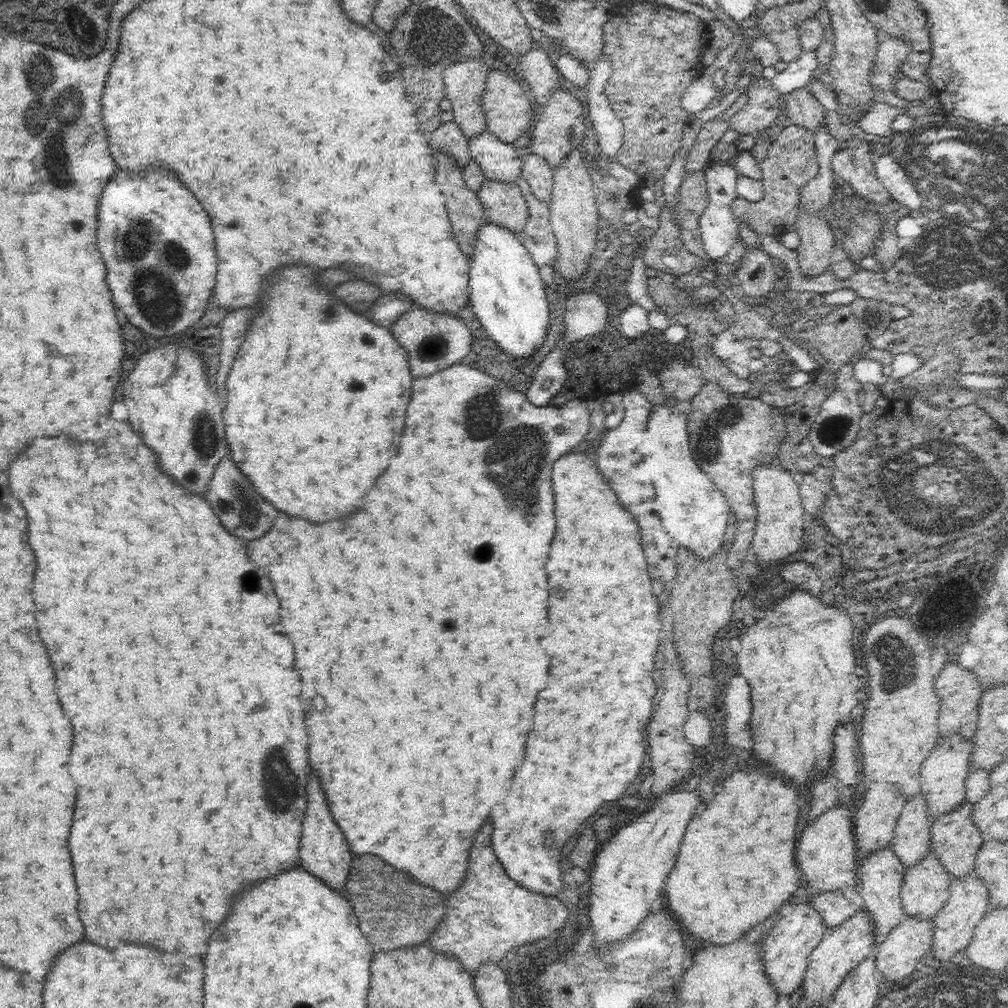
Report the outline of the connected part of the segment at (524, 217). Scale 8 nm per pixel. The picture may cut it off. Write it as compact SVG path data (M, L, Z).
M485 178L477 196L483 204L489 222L522 235L529 219L529 208L516 182Z

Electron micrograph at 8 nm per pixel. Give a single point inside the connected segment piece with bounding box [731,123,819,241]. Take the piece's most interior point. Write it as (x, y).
(790, 163)

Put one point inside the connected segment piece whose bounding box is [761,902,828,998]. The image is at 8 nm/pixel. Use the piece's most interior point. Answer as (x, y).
(785, 953)

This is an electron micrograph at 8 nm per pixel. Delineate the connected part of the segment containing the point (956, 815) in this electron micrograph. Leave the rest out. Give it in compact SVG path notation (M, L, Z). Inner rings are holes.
M965 800L952 812L931 819L931 850L946 867L949 878L964 878L975 870L975 856L984 838L979 827L974 824L973 810L974 804Z

